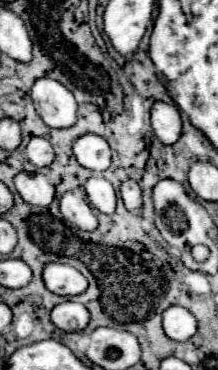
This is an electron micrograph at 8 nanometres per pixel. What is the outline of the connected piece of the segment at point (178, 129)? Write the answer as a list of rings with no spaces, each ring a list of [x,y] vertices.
[[[156,102],[152,106],[152,130],[164,144],[178,142],[182,134],[182,122],[174,104]]]

